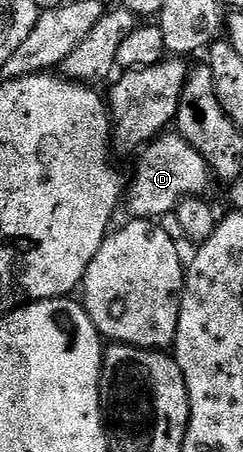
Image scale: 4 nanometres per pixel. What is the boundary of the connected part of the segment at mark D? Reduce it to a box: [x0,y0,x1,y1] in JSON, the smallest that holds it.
[126,131,213,219]

